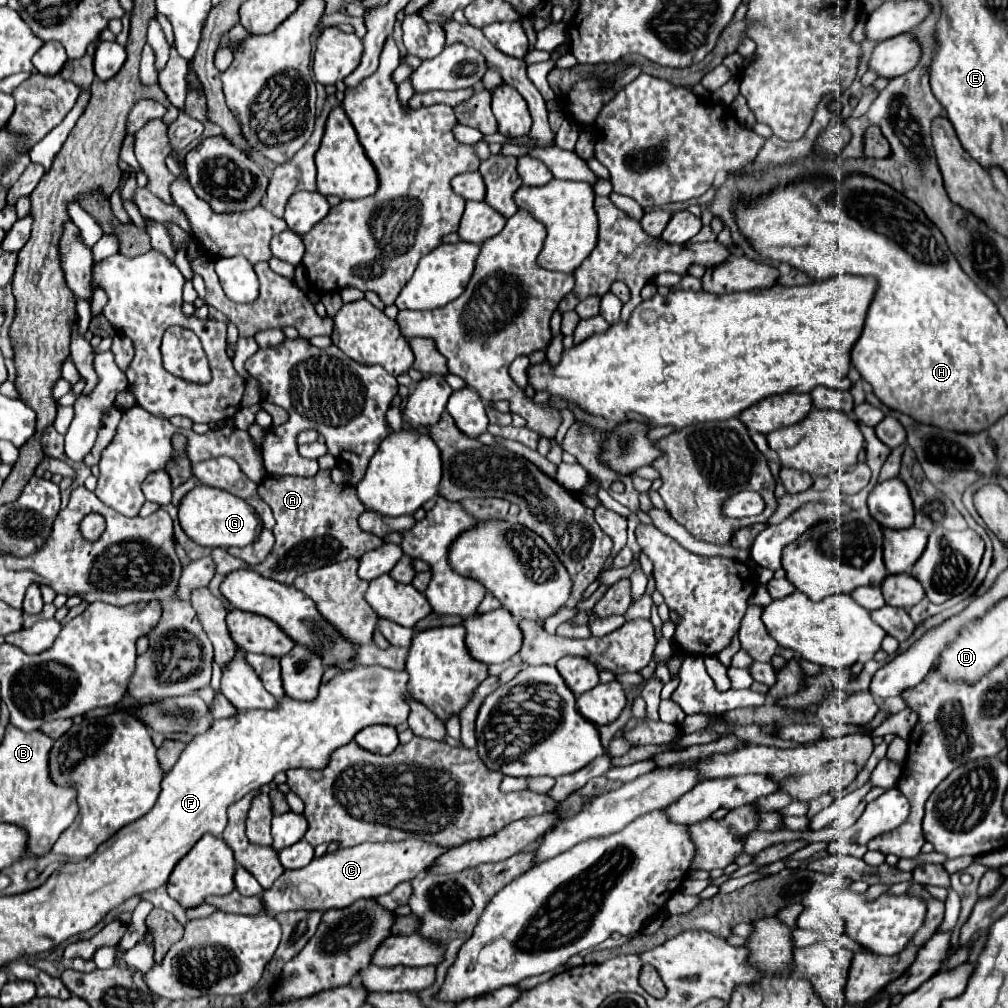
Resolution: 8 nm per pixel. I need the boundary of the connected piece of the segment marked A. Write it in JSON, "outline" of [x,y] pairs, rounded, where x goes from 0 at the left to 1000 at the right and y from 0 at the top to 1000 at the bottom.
{"outline":[[[317,465],[312,473],[276,473],[266,471],[256,481],[256,491],[268,501],[274,523],[274,541],[260,561],[248,563],[240,555],[232,555],[220,543],[210,545],[214,568],[226,570],[232,564],[252,564],[260,572],[288,580],[296,570],[343,557],[347,553],[357,555],[361,549],[377,543],[381,537],[355,523],[355,513],[361,507],[353,493],[351,481],[333,481],[327,473],[327,465]]]}

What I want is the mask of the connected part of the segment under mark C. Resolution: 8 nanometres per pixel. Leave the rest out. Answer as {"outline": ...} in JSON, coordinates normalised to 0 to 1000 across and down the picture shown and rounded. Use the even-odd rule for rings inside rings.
{"outline":[[[403,832],[395,836],[359,836],[351,838],[349,842],[335,842],[329,846],[323,846],[319,850],[312,850],[308,858],[300,862],[286,862],[276,870],[276,874],[260,884],[260,896],[262,896],[262,906],[266,908],[276,908],[280,904],[327,904],[327,902],[341,902],[349,898],[355,892],[369,892],[381,886],[387,886],[395,876],[399,874],[409,874],[415,866],[423,864],[435,848],[438,848],[442,842],[431,836],[423,836],[417,832]]]}

